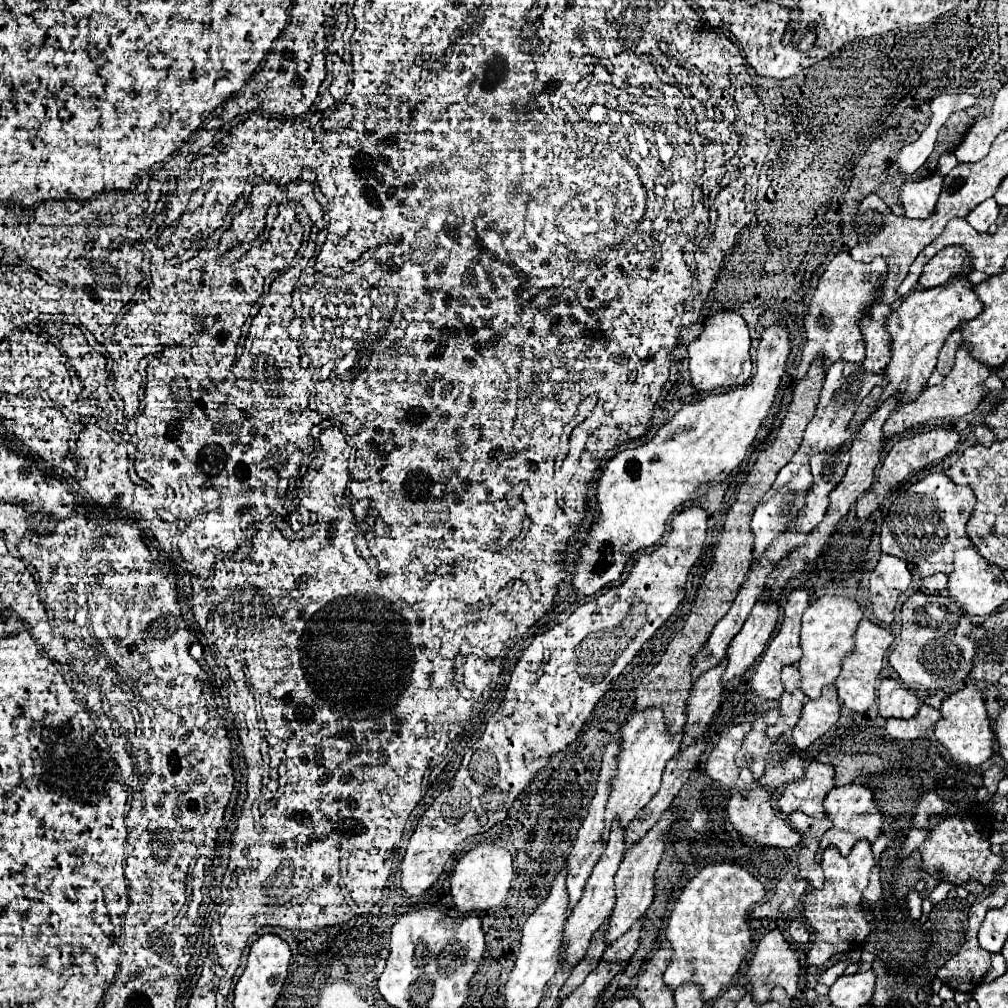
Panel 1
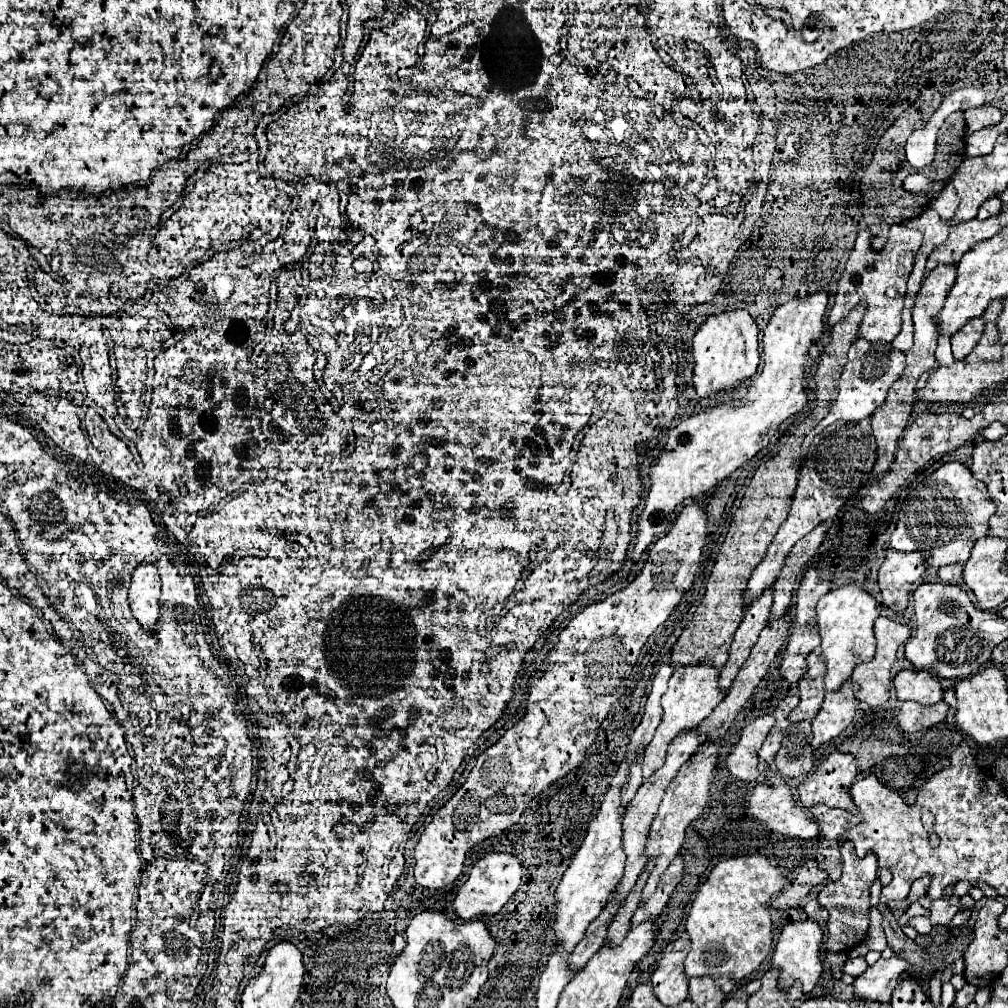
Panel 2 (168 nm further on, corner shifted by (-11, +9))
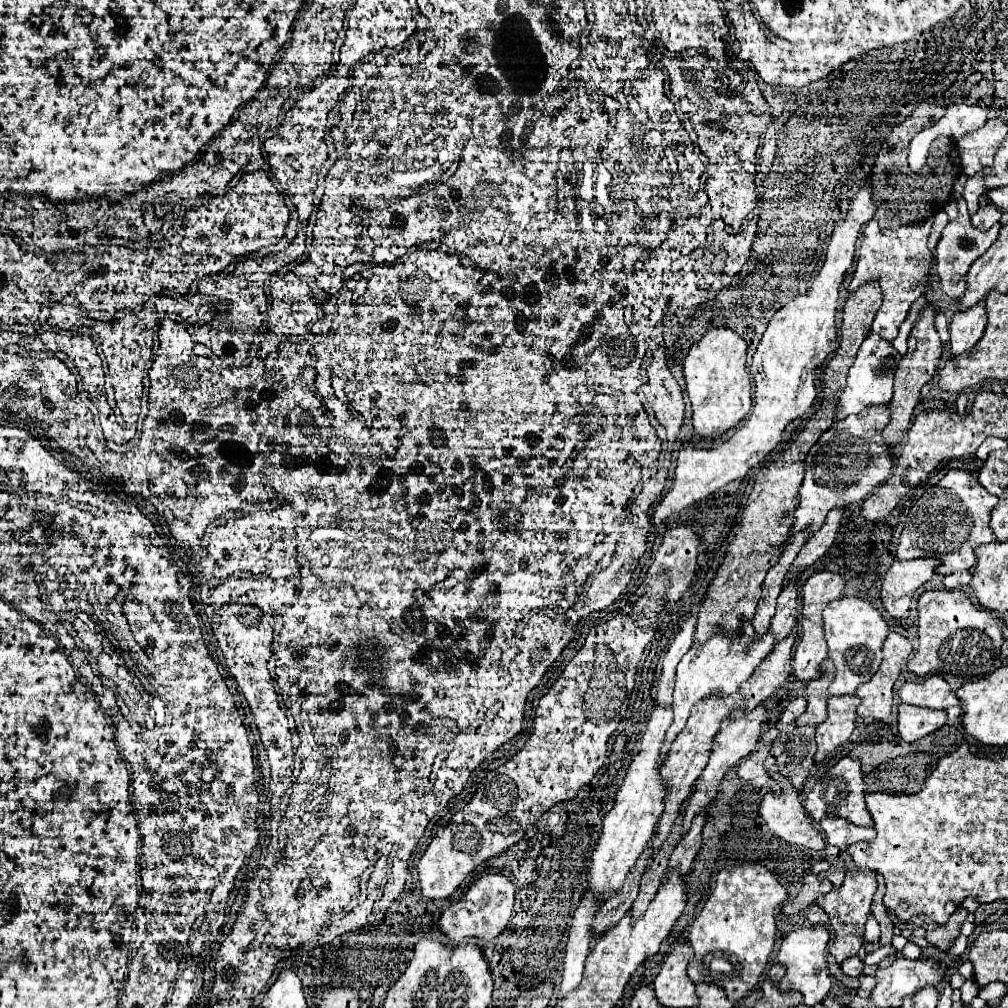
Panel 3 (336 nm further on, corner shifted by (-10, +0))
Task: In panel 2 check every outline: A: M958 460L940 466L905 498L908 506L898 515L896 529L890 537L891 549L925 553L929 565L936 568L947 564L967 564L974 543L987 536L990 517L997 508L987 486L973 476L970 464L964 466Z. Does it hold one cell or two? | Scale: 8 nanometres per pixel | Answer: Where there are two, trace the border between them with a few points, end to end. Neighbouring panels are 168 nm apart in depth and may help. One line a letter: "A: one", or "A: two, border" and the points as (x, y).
A: one

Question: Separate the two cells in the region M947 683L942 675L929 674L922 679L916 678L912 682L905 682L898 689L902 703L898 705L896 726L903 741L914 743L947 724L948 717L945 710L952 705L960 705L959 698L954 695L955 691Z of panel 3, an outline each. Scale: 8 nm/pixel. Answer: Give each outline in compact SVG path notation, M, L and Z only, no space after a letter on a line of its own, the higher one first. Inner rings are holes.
M929 674L922 679L905 682L898 689L902 703L926 707L927 709L946 710L952 705L959 706L959 698L940 674Z
M900 703L896 726L903 741L914 743L947 724L945 710L927 709Z

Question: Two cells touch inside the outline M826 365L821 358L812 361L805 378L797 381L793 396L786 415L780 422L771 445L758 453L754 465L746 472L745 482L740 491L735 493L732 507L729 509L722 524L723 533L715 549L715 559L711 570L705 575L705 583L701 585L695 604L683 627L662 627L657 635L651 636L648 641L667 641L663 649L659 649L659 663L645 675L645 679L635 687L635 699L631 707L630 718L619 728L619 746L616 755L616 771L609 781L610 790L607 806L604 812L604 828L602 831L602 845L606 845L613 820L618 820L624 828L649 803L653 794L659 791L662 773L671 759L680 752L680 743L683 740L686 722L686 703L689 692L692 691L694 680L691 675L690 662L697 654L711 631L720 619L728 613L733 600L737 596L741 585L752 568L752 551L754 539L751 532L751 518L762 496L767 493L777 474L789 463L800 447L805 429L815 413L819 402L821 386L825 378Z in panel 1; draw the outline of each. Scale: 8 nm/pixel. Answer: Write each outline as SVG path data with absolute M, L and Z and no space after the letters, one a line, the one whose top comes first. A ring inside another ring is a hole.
M821 358L812 361L805 378L797 381L793 391L793 396L786 415L780 422L780 428L776 432L775 439L771 440L771 445L758 453L754 465L749 467L746 472L745 482L742 483L740 491L735 493L732 507L729 509L722 524L723 533L720 535L720 541L715 549L715 559L711 570L705 575L705 583L701 585L695 604L691 613L687 616L687 621L683 627L662 627L658 629L657 635L651 636L648 641L667 641L663 649L659 649L659 663L645 675L645 679L635 687L635 699L631 713L634 715L646 711L647 709L661 708L664 716L667 731L670 734L684 732L686 722L686 703L688 703L689 692L692 691L694 680L691 675L690 662L697 654L711 631L720 619L728 613L733 600L737 596L741 585L752 568L752 551L754 539L751 532L751 518L755 508L762 496L767 493L777 474L789 463L793 455L800 447L805 429L815 413L815 407L819 402L821 386L825 378L826 365Z
M661 708L647 709L641 713L630 715L629 720L620 726L618 732L619 746L616 755L616 771L609 781L609 797L607 798L607 806L604 812L604 828L600 842L602 845L605 846L607 843L613 820L618 820L619 824L626 828L635 815L641 812L641 809L649 803L653 794L659 791L663 770L670 763L671 759L680 752L679 747L681 740L683 740L683 735L684 732L670 734L667 731Z

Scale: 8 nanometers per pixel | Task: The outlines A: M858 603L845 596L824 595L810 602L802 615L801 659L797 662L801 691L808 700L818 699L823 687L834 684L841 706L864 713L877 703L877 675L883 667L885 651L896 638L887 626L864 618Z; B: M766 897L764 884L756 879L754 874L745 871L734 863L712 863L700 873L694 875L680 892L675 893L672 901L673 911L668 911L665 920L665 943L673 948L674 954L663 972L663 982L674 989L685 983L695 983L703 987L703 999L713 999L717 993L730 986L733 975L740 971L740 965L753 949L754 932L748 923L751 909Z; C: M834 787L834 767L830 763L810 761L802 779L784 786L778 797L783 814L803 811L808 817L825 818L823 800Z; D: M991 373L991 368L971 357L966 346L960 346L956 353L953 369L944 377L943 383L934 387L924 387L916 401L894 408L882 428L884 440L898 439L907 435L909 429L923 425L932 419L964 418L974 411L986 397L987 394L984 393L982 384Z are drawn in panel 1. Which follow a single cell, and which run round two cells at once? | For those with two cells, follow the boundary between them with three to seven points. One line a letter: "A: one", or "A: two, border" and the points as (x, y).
A: two, border (864, 618), (856, 626), (853, 633), (853, 648), (841, 660), (834, 683)
B: one
C: one
D: one

